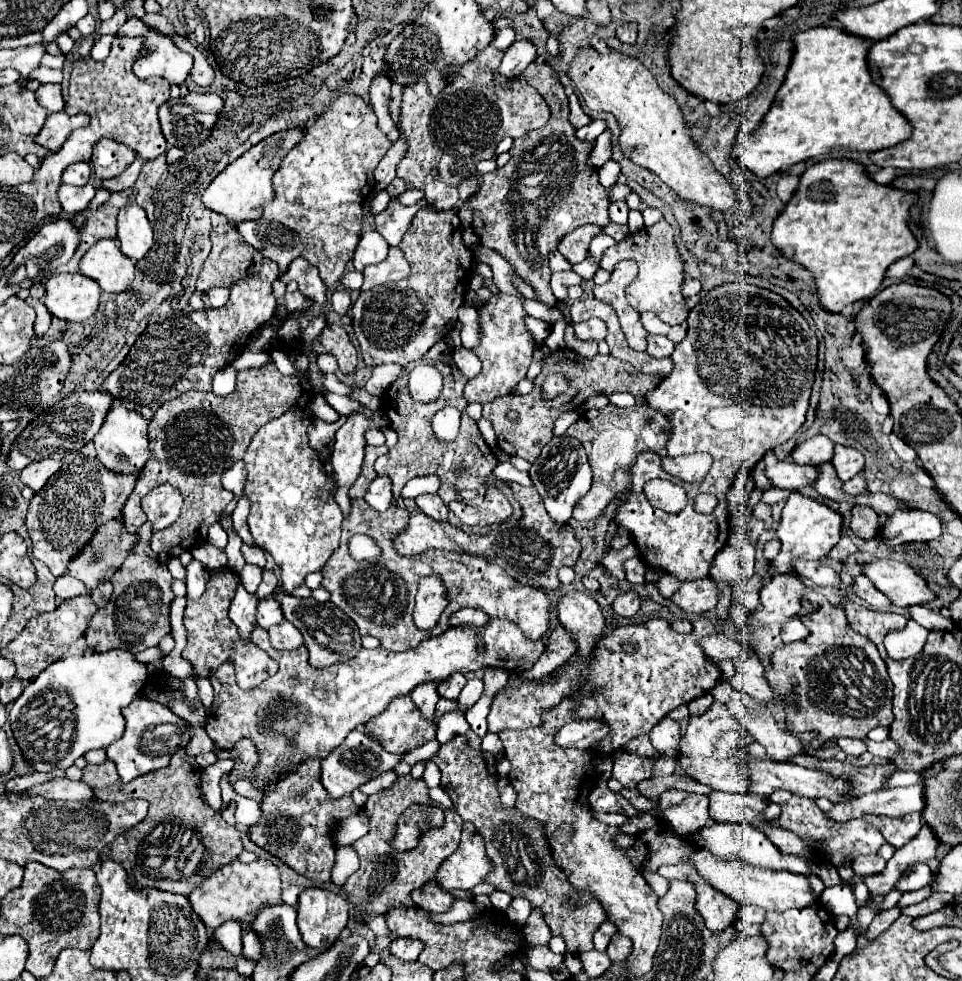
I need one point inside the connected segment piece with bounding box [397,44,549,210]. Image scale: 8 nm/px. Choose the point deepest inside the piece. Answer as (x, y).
(463, 124)

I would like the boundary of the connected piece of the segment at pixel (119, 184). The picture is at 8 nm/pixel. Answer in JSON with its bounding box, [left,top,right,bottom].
[103,158,145,192]

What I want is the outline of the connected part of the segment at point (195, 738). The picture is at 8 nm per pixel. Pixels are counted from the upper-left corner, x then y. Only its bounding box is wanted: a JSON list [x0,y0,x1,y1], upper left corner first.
[187,726,213,756]

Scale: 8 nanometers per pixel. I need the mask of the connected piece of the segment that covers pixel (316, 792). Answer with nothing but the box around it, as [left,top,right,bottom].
[249,758,357,882]

